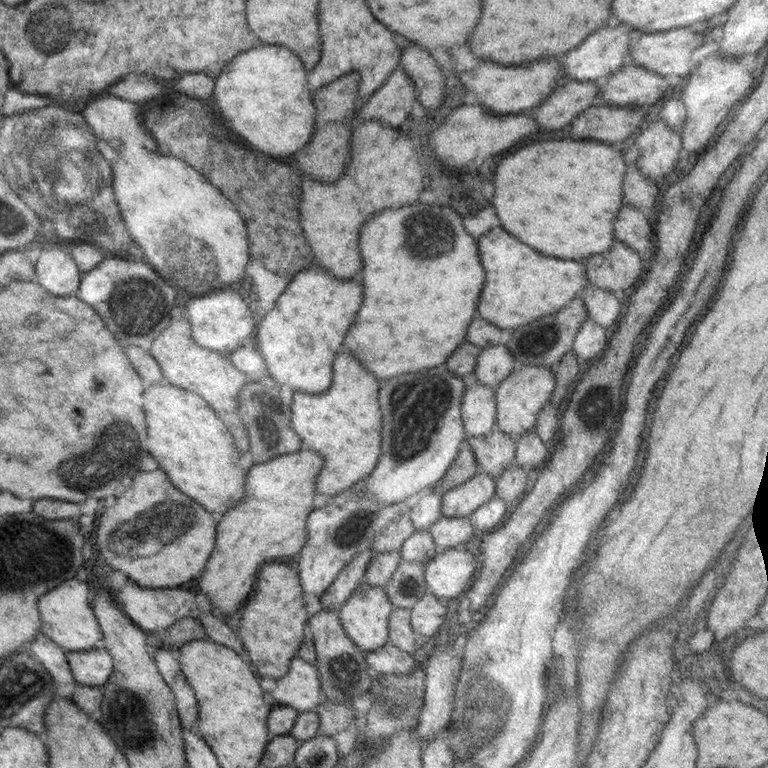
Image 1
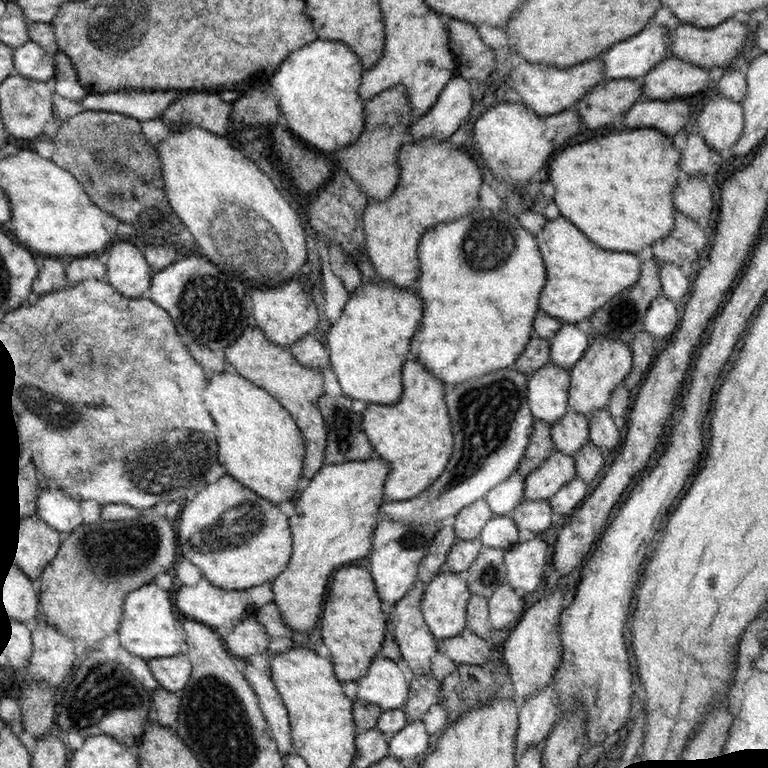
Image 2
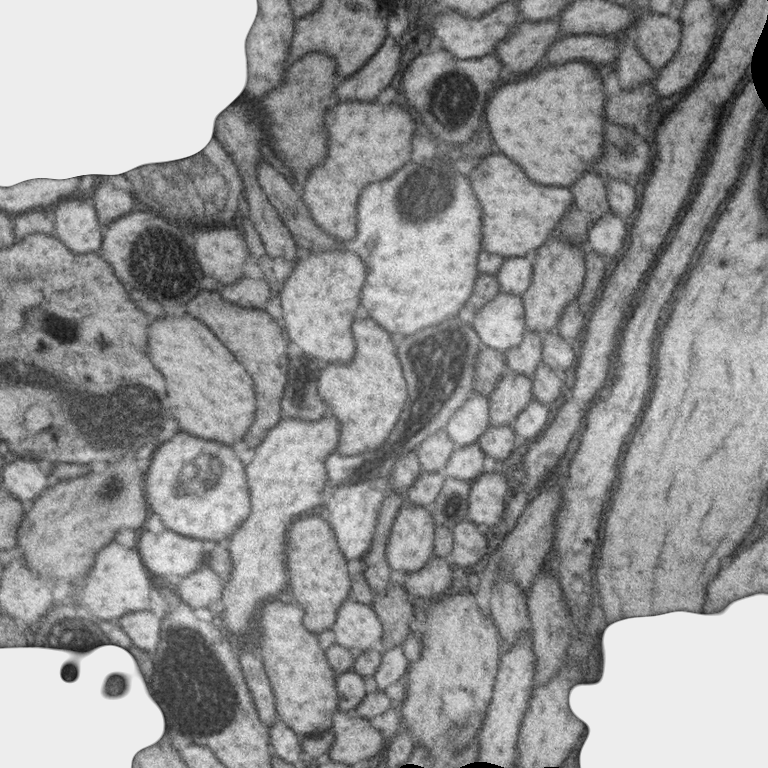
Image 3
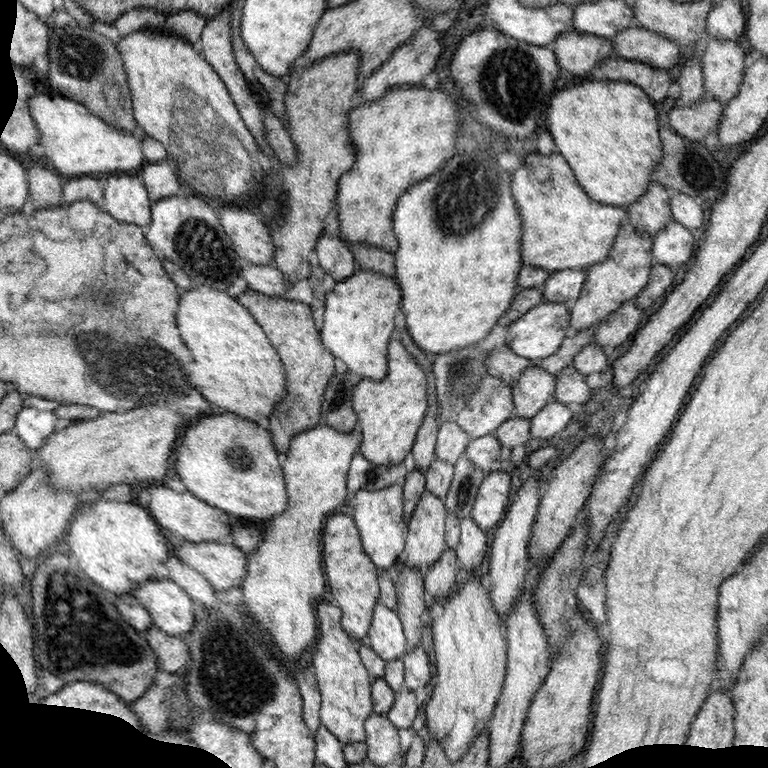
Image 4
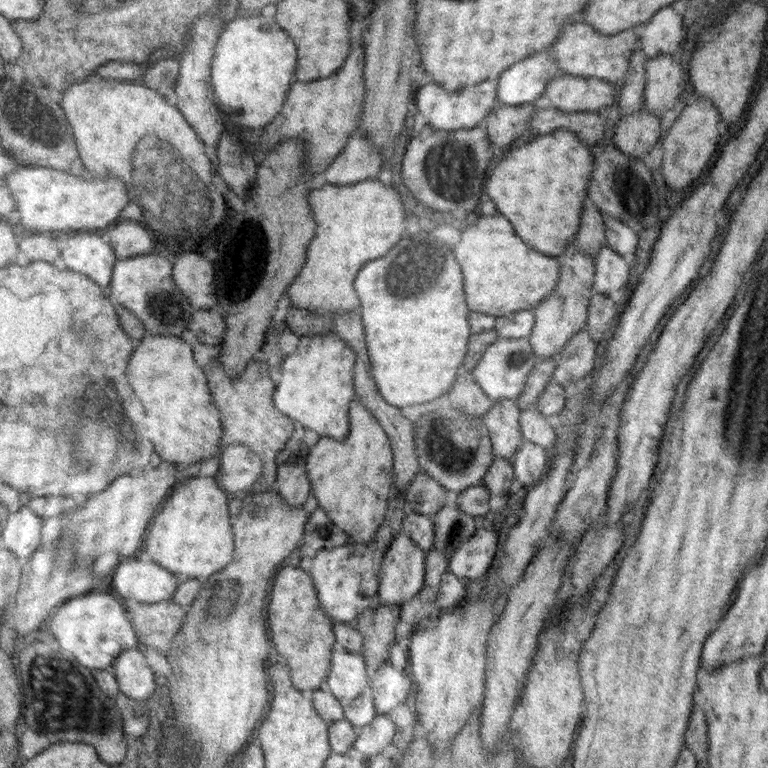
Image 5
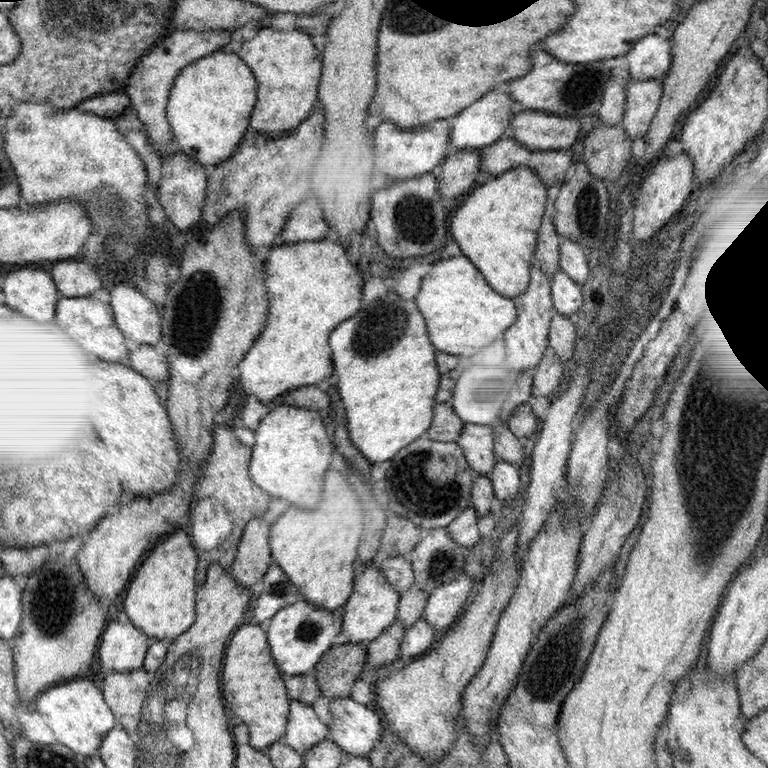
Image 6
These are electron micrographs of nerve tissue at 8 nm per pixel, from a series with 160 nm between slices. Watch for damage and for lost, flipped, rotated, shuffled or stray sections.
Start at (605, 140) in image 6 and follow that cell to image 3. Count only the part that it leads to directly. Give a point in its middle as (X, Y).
(627, 109)

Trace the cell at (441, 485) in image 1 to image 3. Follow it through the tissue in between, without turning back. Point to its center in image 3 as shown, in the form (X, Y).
(491, 366)

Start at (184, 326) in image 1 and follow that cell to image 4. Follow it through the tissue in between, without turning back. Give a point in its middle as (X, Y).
(310, 367)

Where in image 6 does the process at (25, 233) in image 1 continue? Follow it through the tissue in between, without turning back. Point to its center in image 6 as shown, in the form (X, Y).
(51, 231)

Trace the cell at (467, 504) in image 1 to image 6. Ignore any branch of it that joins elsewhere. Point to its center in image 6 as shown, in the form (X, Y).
(477, 440)

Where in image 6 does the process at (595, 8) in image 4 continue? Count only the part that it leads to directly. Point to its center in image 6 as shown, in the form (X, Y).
(489, 120)

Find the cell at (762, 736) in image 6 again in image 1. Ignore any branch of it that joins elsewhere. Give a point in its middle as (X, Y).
(732, 736)

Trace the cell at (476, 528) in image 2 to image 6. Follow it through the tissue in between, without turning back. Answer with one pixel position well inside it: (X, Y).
(401, 538)

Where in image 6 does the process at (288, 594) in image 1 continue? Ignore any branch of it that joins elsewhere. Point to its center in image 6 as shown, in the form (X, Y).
(250, 684)

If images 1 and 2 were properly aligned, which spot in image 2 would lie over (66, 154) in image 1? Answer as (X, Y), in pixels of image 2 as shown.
(132, 157)

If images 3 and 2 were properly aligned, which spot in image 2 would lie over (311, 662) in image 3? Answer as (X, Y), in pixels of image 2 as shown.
(341, 716)

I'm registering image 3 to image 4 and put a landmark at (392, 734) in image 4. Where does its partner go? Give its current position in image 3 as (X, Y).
(373, 721)

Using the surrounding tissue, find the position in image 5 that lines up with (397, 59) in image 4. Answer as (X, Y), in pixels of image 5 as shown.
(362, 139)

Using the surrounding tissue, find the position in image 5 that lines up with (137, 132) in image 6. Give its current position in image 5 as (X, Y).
(177, 90)

